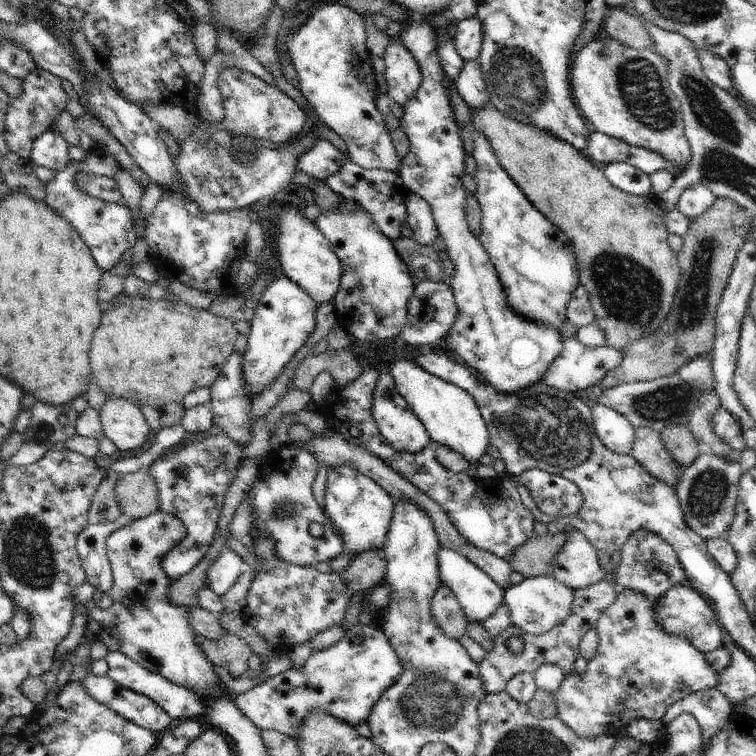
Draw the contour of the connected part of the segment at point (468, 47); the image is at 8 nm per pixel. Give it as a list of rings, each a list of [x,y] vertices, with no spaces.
[[[476,17],[460,20],[456,24],[456,36],[454,36],[454,45],[458,54],[462,56],[464,61],[477,60],[480,57],[484,30],[482,22]]]

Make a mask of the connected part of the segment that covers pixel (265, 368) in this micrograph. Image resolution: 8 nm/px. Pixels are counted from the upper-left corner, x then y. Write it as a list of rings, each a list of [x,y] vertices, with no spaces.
[[[285,276],[274,280],[262,292],[250,324],[248,348],[242,355],[248,396],[254,398],[272,386],[272,382],[284,372],[286,364],[294,358],[294,354],[308,342],[316,326],[314,314],[318,306],[318,302],[306,290]]]

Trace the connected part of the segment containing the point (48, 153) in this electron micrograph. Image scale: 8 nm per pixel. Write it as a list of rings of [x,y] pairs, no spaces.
[[[57,129],[46,130],[44,134],[37,136],[30,150],[30,164],[41,166],[56,172],[62,172],[70,166],[70,156],[68,156],[70,145],[61,136]]]

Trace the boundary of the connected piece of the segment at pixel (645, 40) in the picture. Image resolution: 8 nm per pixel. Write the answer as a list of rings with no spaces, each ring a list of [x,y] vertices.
[[[619,6],[609,7],[603,21],[603,30],[609,38],[614,38],[620,44],[640,51],[653,44],[642,21],[632,14],[624,12]]]

